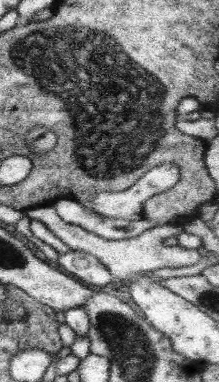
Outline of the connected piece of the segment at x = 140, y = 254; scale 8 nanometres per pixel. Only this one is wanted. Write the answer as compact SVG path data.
M51 204L33 206L33 209L25 210L25 216L30 221L37 220L47 226L47 229L50 229L53 235L69 246L71 251L89 253L97 257L101 261L101 264L105 265L107 270L115 277L115 280L121 280L122 282L131 279L131 277L138 278L139 276L143 276L143 273L149 273L149 271L155 271L155 269L163 269L163 267L188 268L189 265L196 265L200 261L199 251L195 249L163 245L164 240L179 236L179 233L183 231L182 224L159 224L151 229L147 229L147 231L137 237L107 240L103 239L103 236L86 231L83 227L66 223L57 215Z

